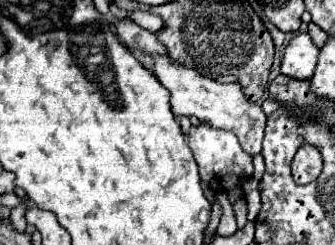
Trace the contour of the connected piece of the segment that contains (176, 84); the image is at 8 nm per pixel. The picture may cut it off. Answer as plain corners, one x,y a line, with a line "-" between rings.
155,55
153,61
155,61
157,79
173,97
171,109
175,115
187,115
187,117
195,115
199,121
205,121
213,127
229,129
229,131
237,133
237,137
241,139
241,147
247,153
261,153
261,141
263,141
263,131
265,131
265,113
257,103
249,103
243,97
239,83
221,85
209,77
199,75
195,69
187,69
183,65
173,63
165,55

